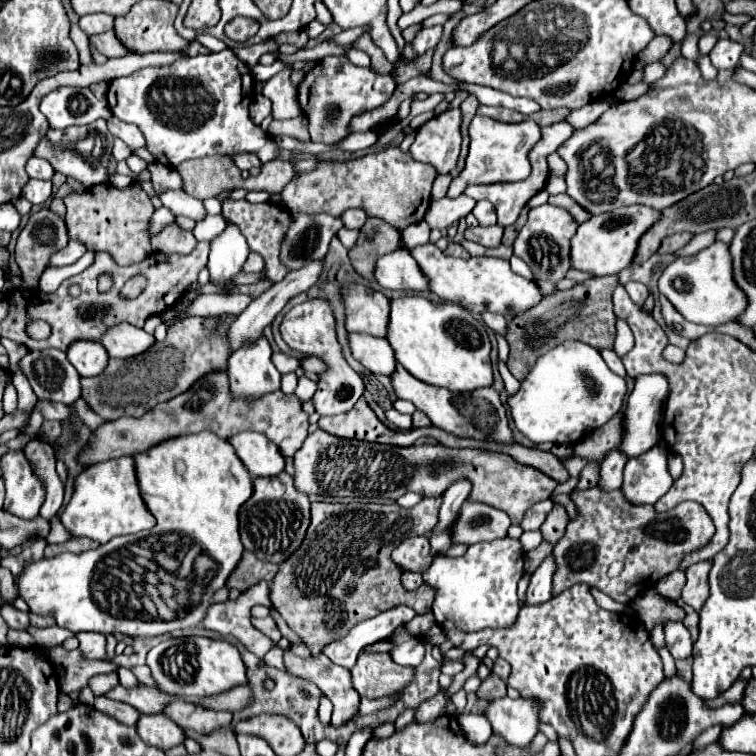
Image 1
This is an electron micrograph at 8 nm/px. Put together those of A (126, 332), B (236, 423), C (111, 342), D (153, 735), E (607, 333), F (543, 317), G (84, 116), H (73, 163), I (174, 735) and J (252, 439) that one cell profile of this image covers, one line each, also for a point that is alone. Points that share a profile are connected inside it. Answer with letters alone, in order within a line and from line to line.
A C
B
D I
E F
G
H
J

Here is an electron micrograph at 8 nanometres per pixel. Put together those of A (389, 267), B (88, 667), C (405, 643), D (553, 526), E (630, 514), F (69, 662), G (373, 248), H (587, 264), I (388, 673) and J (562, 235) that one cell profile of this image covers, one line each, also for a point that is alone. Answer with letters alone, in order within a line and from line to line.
A
B F
C
D
E
G
H
I
J

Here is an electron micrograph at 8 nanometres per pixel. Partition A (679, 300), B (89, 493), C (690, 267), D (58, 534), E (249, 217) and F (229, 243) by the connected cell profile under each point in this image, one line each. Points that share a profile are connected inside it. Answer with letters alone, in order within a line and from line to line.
A C
B
D
E
F

